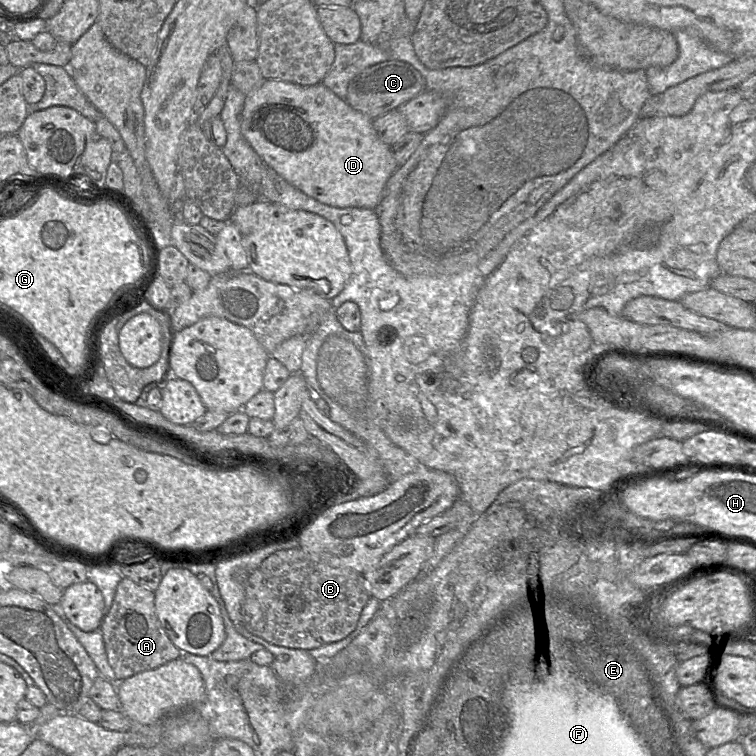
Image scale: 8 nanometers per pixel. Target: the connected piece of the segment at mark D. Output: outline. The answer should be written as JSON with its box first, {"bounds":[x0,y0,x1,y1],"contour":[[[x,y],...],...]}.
{"bounds":[241,79,399,209],"contour":[[[266,79],[263,84],[246,96],[241,115],[241,132],[246,141],[259,154],[259,156],[274,169],[281,177],[304,194],[334,207],[357,207],[375,209],[383,196],[389,178],[399,168],[392,152],[392,145],[384,143],[373,127],[373,119],[360,111],[353,109],[345,99],[338,97],[332,90],[319,83],[311,86],[285,82],[274,79]]]}

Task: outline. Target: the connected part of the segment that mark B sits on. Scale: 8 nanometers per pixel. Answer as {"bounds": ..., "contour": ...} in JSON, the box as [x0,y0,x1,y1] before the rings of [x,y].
{"bounds":[242,548,369,650],"contour":[[[292,548],[271,554],[250,573],[242,615],[247,630],[268,643],[311,650],[348,636],[369,599],[362,574],[314,561],[301,548]]]}

